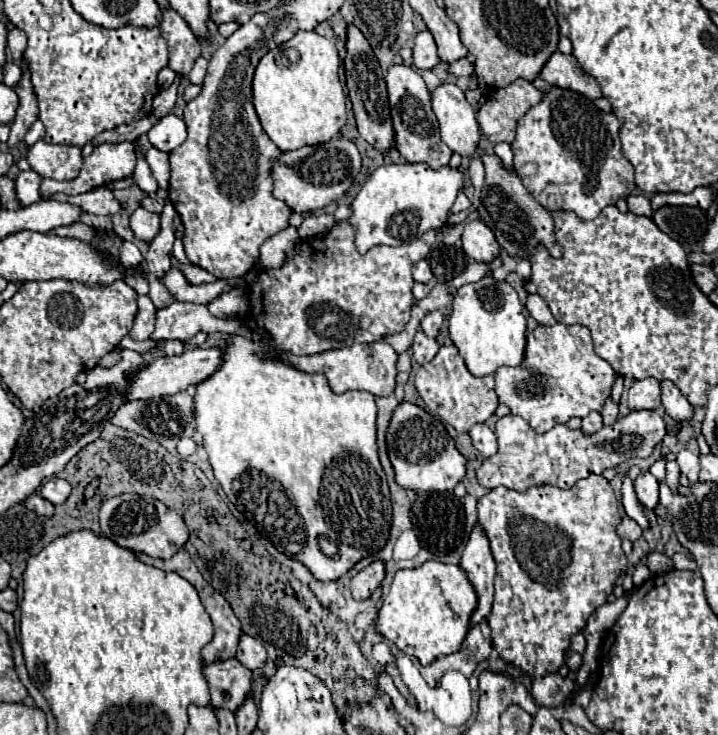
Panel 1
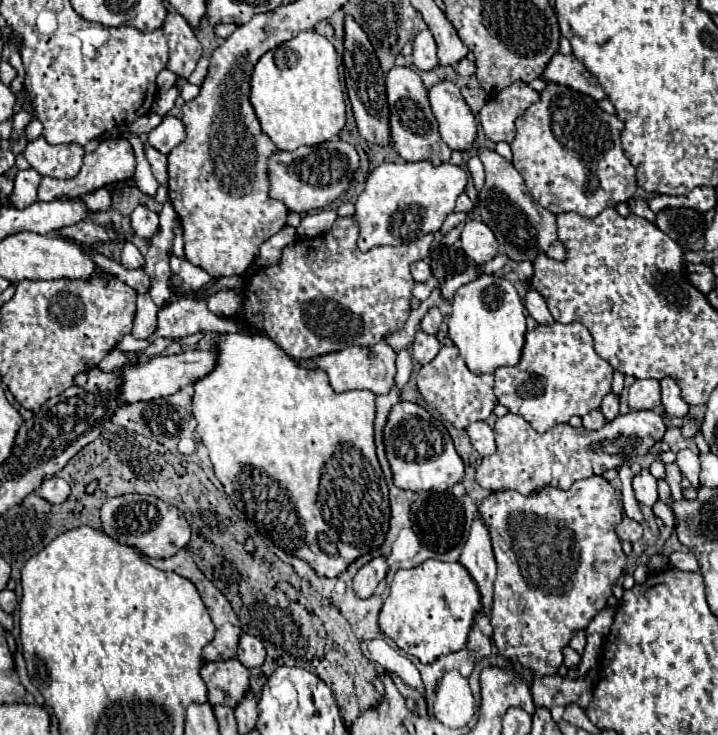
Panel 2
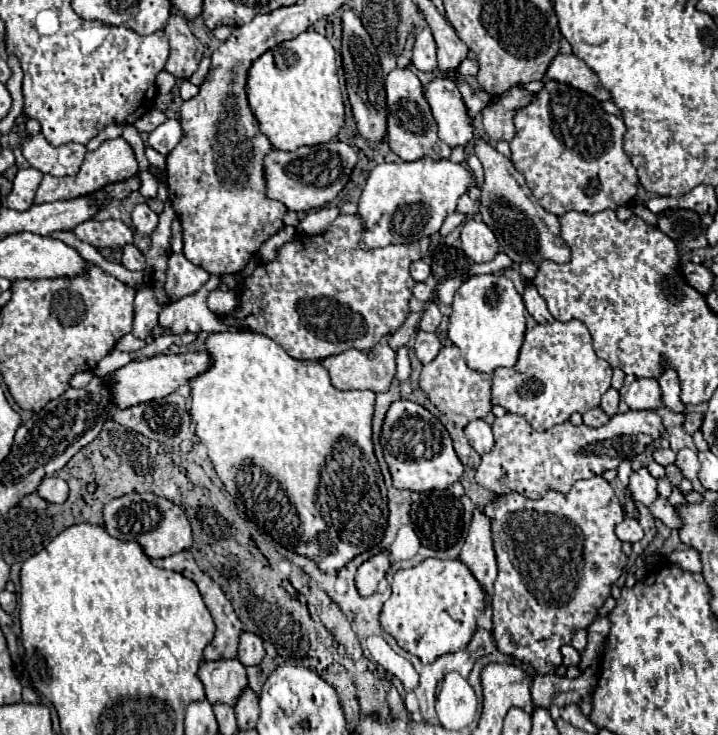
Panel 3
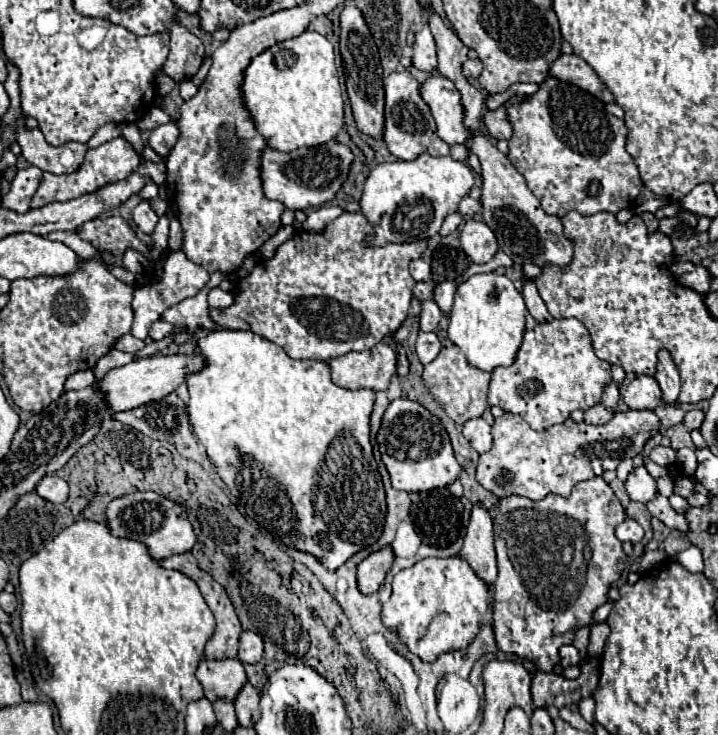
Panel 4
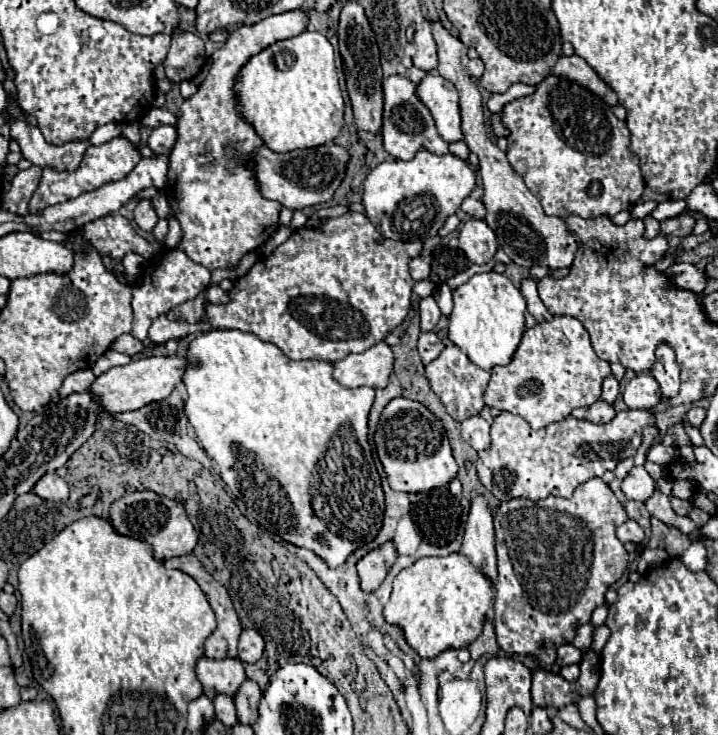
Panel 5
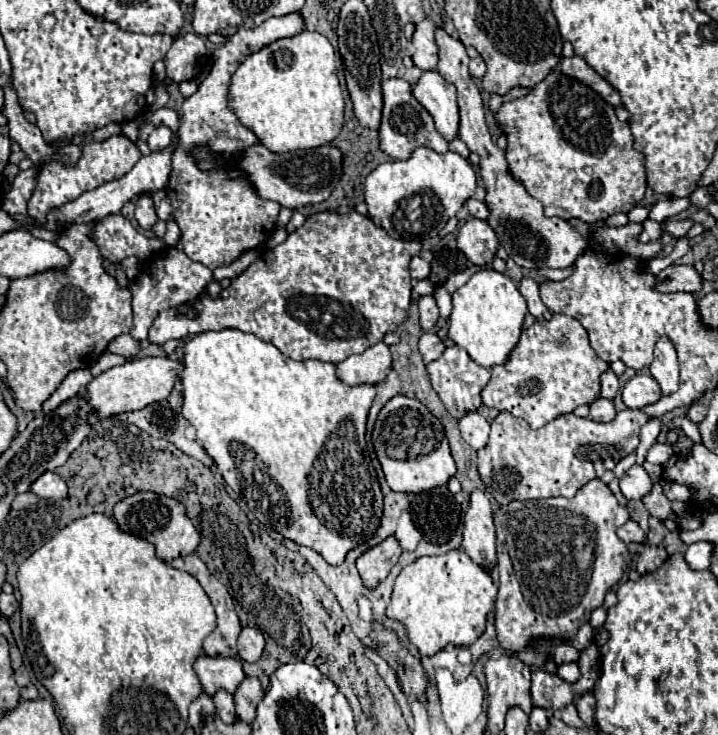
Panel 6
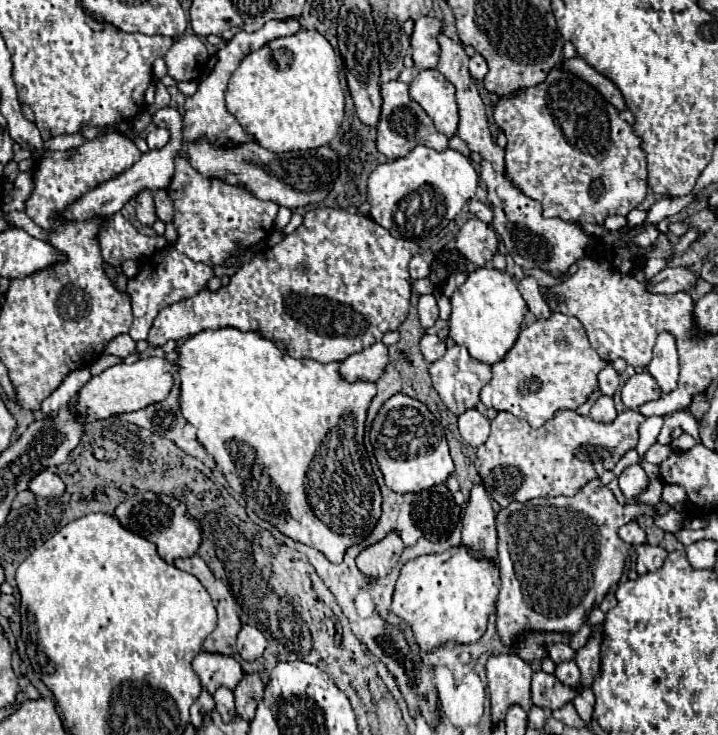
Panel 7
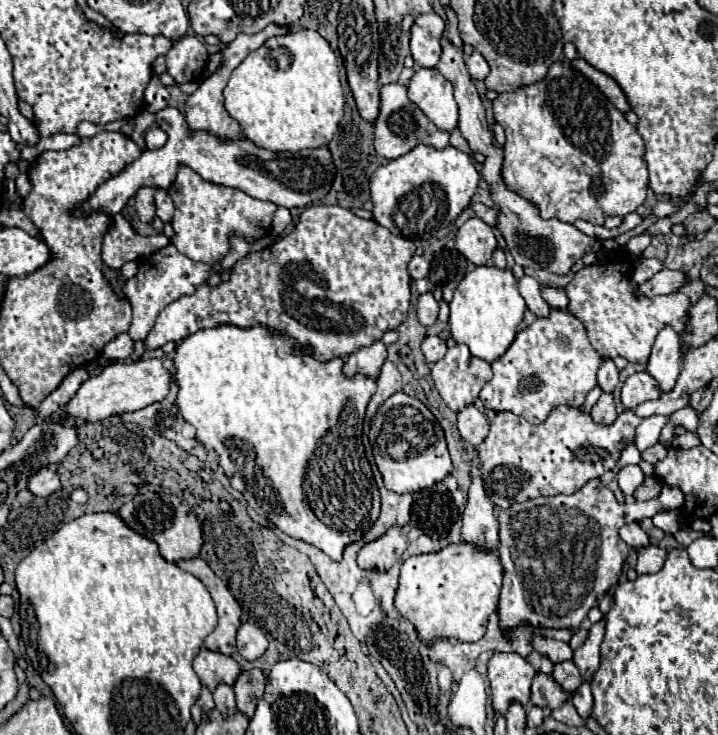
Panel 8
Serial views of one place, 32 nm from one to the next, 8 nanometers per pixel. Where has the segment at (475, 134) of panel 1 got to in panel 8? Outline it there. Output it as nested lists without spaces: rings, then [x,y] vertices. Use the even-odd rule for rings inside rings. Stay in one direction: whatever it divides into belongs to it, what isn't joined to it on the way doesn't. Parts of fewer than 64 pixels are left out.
[[[418,68],[408,84],[408,98],[422,108],[438,130],[450,134],[458,126],[454,86],[438,70]]]

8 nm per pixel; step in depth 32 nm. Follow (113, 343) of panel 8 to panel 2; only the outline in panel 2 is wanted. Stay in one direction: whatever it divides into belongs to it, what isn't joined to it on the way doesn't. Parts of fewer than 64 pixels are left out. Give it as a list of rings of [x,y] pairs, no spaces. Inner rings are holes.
[[[128,334],[128,336],[124,336],[124,338],[120,340],[120,344],[118,344],[116,348],[122,350],[122,352],[144,352],[148,346],[150,346],[148,340],[136,340],[136,338],[132,338],[132,336]]]

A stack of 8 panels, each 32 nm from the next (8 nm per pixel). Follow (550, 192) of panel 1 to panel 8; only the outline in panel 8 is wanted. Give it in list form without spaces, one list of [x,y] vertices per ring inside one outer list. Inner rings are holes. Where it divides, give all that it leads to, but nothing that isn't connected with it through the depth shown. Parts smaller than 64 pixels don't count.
[[[568,62],[552,64],[546,78],[532,86],[498,94],[494,100],[494,118],[506,132],[502,178],[508,188],[532,200],[540,208],[542,218],[558,218],[570,224],[576,220],[604,224],[608,216],[626,216],[644,202],[648,170],[640,134],[628,124],[624,114],[610,104],[592,82],[576,74]]]

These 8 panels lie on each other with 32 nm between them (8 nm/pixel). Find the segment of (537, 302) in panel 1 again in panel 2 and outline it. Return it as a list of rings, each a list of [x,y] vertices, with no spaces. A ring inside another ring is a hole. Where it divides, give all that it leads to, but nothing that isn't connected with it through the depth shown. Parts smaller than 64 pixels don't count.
[[[528,290],[524,306],[526,306],[526,310],[530,312],[530,316],[532,316],[538,324],[552,324],[552,322],[554,322],[554,318],[552,318],[552,314],[550,314],[544,298],[542,298],[538,292]]]

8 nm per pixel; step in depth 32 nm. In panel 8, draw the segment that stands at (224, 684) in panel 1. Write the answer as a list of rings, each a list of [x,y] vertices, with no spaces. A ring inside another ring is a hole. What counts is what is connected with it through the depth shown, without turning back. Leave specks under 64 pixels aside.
[[[202,648],[200,654],[194,658],[194,672],[198,674],[200,682],[210,692],[214,692],[216,686],[222,682],[226,682],[228,686],[234,686],[242,670],[232,656],[224,656],[224,654]]]

